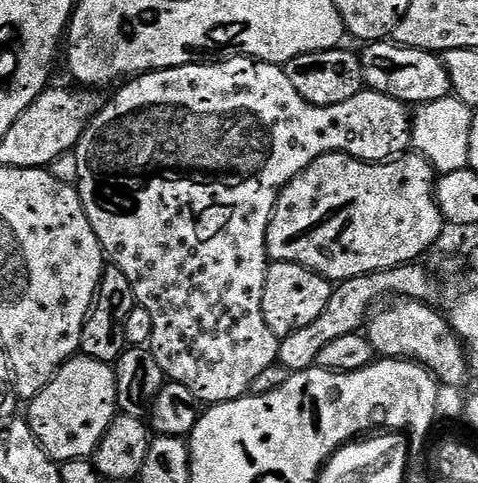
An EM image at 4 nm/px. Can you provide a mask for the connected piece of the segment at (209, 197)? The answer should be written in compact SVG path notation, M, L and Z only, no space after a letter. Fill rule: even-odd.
M227 57L213 63L156 69L152 73L144 73L127 80L122 87L123 89L111 101L109 98L98 110L98 114L90 120L76 146L80 167L76 188L84 203L88 223L92 223L92 231L96 231L96 239L100 239L102 251L106 254L109 264L124 271L124 279L128 279L132 287L137 308L152 315L152 339L148 348L154 354L156 363L160 363L163 378L167 382L175 381L188 387L188 391L196 395L199 403L205 403L207 406L235 401L247 396L255 388L253 385L270 368L275 368L278 359L280 338L271 331L264 319L262 300L266 272L271 266L266 251L266 236L278 197L284 187L292 183L292 179L296 179L296 175L305 171L313 161L329 153L347 153L361 161L377 162L393 161L394 158L403 156L412 145L411 110L404 101L392 99L386 93L369 91L352 95L352 99L344 99L344 103L313 105L300 95L300 91L296 91L296 87L292 87L292 79L288 79L283 66L256 61L253 57Z

